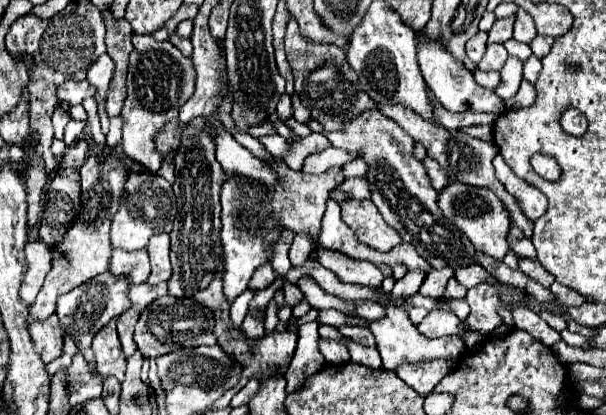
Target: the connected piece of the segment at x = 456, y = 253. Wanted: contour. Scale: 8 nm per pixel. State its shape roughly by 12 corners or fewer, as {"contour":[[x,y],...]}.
{"contour":[[378,110],[326,136],[362,152],[370,200],[432,268],[472,264],[416,142]]}

